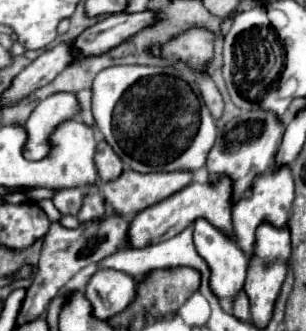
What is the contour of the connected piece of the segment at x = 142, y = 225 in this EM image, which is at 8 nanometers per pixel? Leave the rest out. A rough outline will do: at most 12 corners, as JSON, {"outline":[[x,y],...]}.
{"outline":[[233,181],[191,183],[133,217],[131,247],[167,241],[191,217],[231,229]]}

